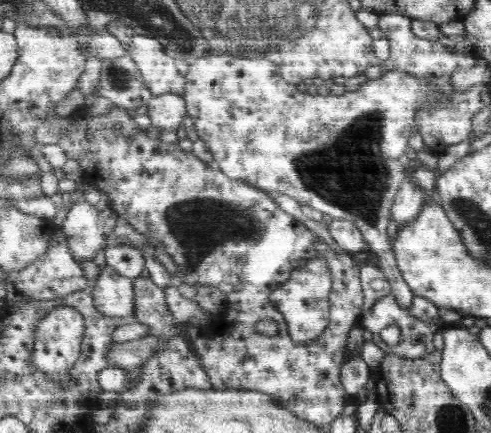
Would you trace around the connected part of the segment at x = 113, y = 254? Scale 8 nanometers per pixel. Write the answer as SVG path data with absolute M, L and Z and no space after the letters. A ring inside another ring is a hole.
M128 245L109 246L103 251L107 265L119 275L133 280L141 277L146 268L144 257L133 247Z

